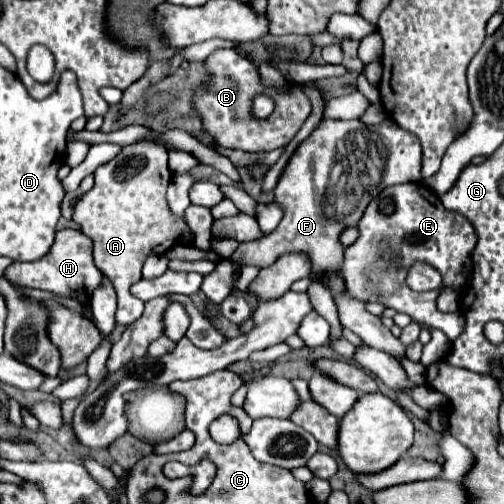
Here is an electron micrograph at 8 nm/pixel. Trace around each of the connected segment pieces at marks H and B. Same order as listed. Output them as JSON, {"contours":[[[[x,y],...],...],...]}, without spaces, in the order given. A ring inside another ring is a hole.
{"contours":[[[[60,230],[56,232],[56,240],[46,254],[46,258],[40,258],[36,262],[14,262],[6,270],[6,278],[14,286],[28,286],[28,288],[42,288],[56,292],[60,296],[70,296],[80,300],[82,304],[88,302],[92,292],[98,288],[102,276],[100,270],[94,266],[92,260],[92,240],[84,236],[80,230]]],[[[216,50],[206,58],[206,68],[212,72],[208,84],[200,86],[194,94],[196,110],[200,112],[200,120],[204,128],[214,136],[214,140],[222,148],[243,150],[246,152],[270,152],[286,146],[296,136],[304,120],[310,116],[310,100],[298,86],[290,86],[290,90],[280,92],[274,88],[266,88],[260,82],[258,70],[234,50]],[[258,94],[266,94],[274,98],[276,108],[266,120],[252,118],[252,98]],[[262,140],[262,142],[252,142]]]]}

